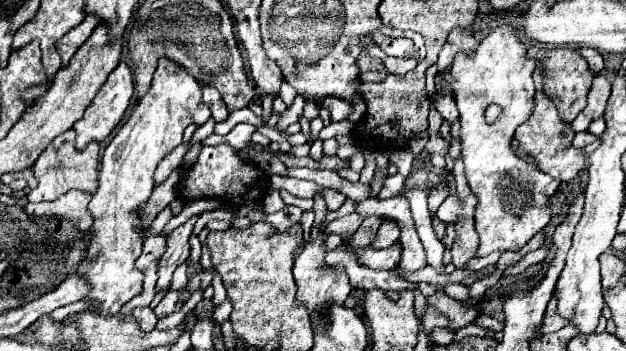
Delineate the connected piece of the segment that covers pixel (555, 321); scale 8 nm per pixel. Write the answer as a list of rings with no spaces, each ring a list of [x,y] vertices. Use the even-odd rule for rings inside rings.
[[[551,298],[551,302],[547,304],[547,310],[545,310],[545,318],[543,318],[543,332],[541,334],[549,334],[549,332],[557,332],[561,330],[563,326],[567,326],[569,322],[565,322],[565,318],[561,318],[557,314],[557,298]]]

